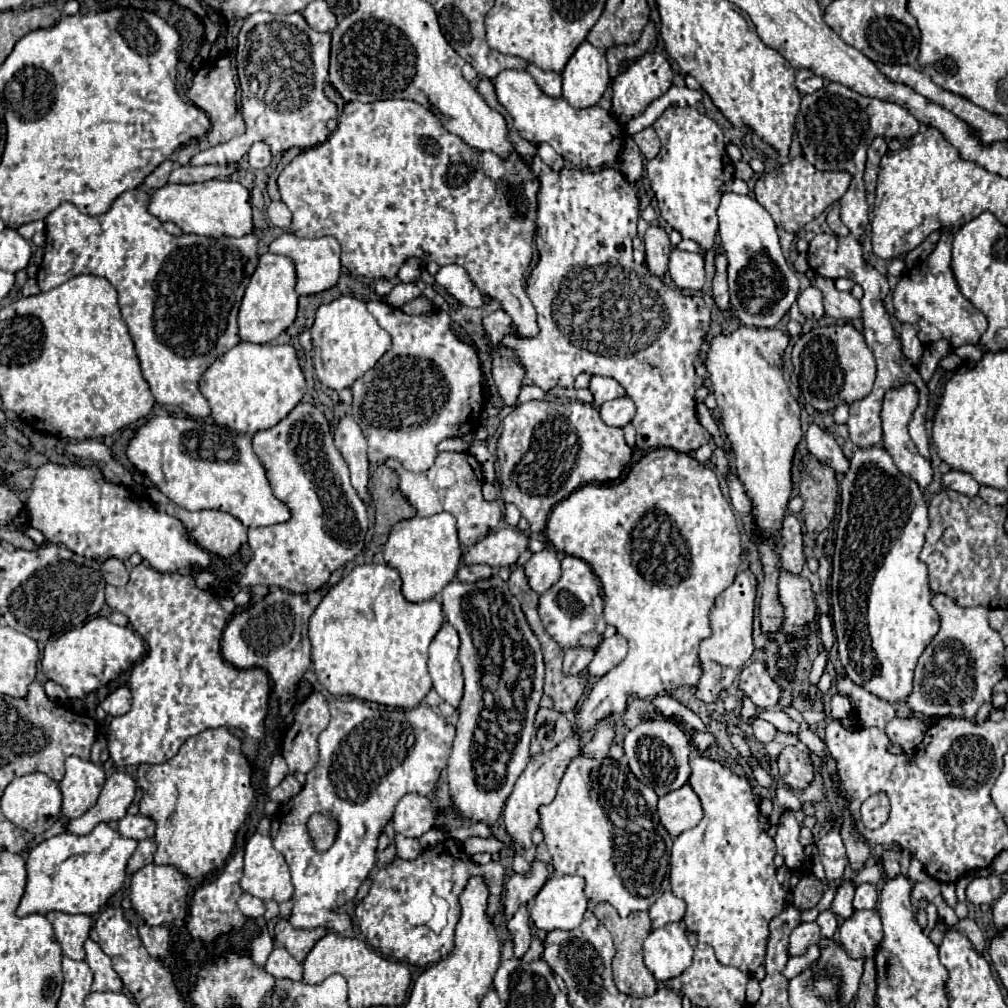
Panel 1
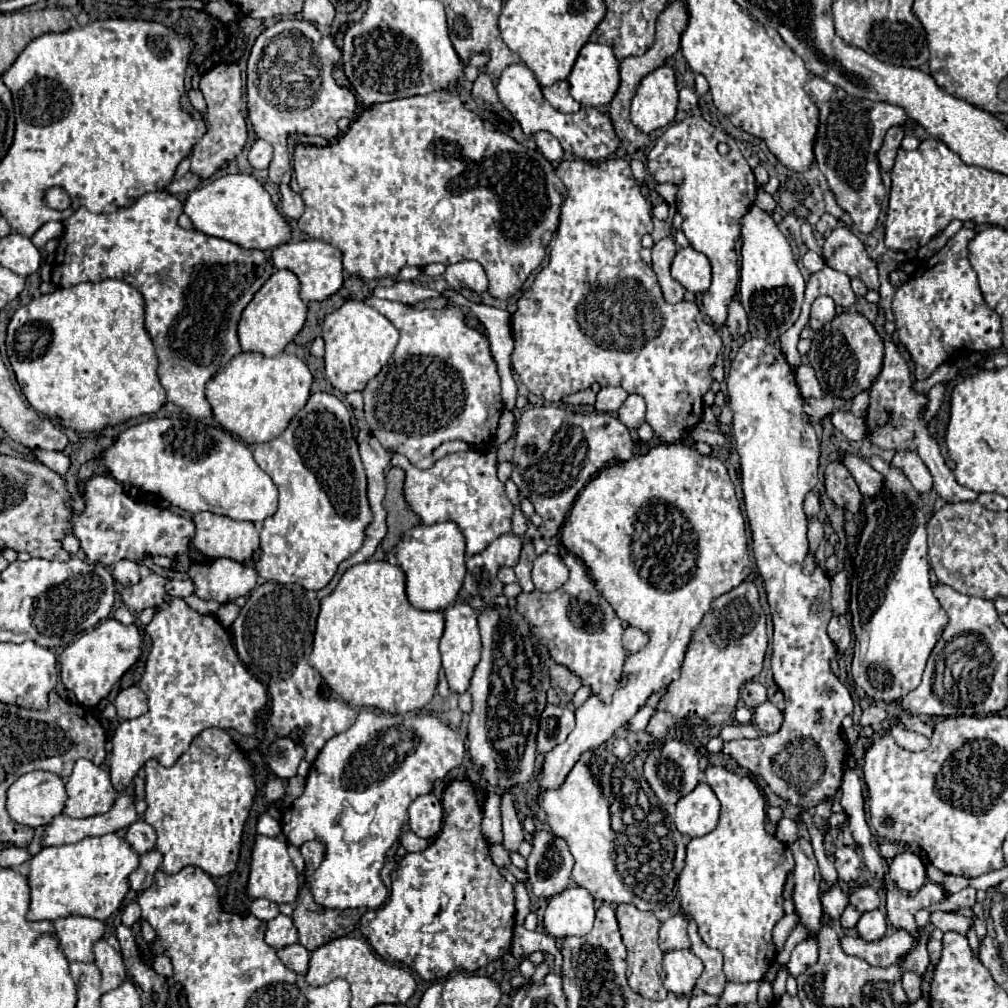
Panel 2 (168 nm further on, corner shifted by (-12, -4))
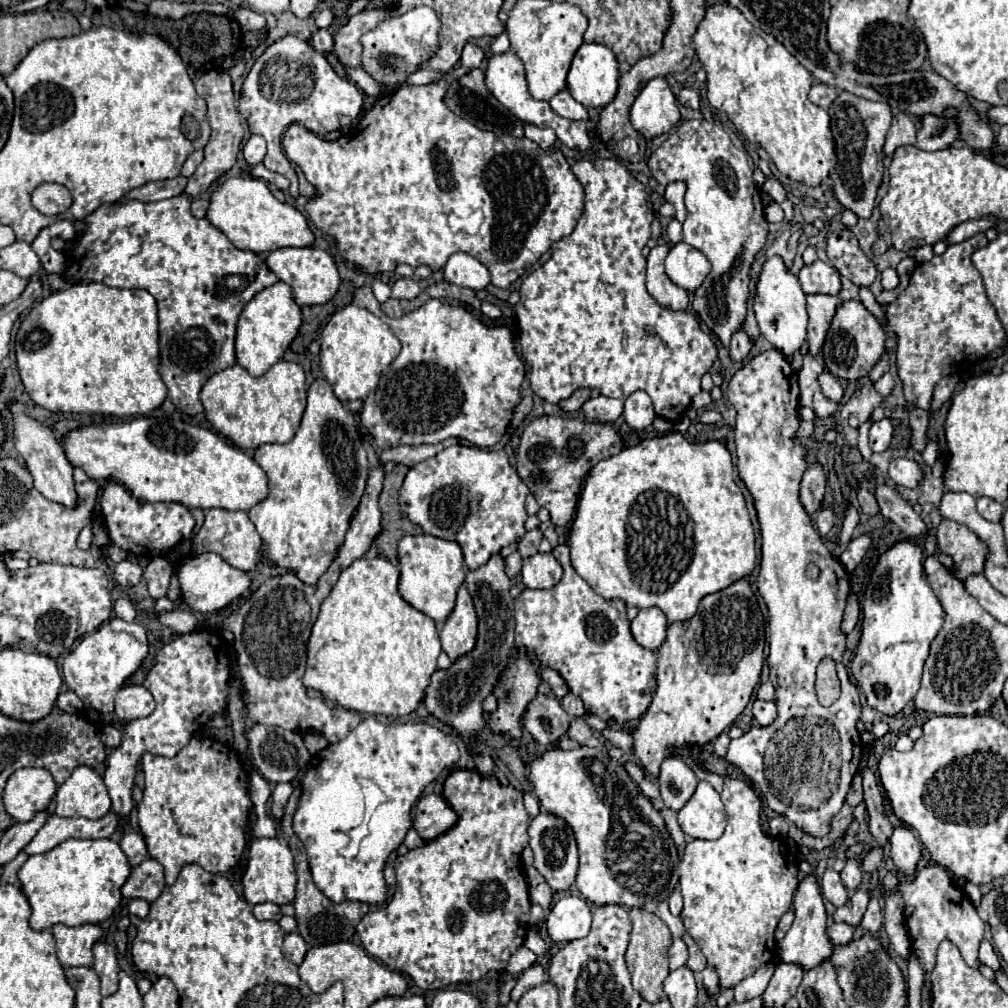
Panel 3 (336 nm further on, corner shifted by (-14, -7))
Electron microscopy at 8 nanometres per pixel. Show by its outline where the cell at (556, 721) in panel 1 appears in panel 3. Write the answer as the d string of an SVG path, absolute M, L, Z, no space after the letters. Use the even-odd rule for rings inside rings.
M538 693L538 697L528 705L524 727L540 745L550 747L568 733L572 719L574 717L570 717L554 697Z

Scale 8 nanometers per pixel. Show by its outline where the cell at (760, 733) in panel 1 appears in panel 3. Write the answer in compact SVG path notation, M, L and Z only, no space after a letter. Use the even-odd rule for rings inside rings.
M754 701L754 719L758 721L758 725L766 727L766 725L772 725L774 719L778 717L778 709L776 709L776 703L774 701Z

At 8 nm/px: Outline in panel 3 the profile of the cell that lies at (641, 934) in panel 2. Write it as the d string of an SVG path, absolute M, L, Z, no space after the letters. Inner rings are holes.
M640 907L630 909L630 923L632 923L632 933L630 933L630 943L626 951L626 963L632 975L632 985L648 1003L662 1001L666 999L662 983L670 971L668 969L668 947L672 943L672 935L664 921L660 921L654 913L648 913L646 909L640 909Z

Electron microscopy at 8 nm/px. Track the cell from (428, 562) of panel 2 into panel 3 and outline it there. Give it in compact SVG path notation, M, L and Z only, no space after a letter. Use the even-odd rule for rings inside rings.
M408 535L398 543L400 565L400 595L414 609L422 611L436 623L452 613L458 587L464 583L464 555L456 541L446 541L434 535Z

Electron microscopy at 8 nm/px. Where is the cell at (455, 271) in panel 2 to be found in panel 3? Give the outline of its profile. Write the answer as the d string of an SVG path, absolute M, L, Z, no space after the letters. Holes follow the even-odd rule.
M454 253L444 267L444 279L452 285L478 291L490 285L490 271L472 255Z

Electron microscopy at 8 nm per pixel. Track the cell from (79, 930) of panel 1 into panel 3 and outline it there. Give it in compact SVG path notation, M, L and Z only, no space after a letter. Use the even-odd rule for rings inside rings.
M86 923L78 927L68 927L68 925L54 925L52 935L56 939L56 949L58 949L58 961L62 963L64 969L76 967L76 965L92 965L92 945L100 941L102 929L98 925Z

